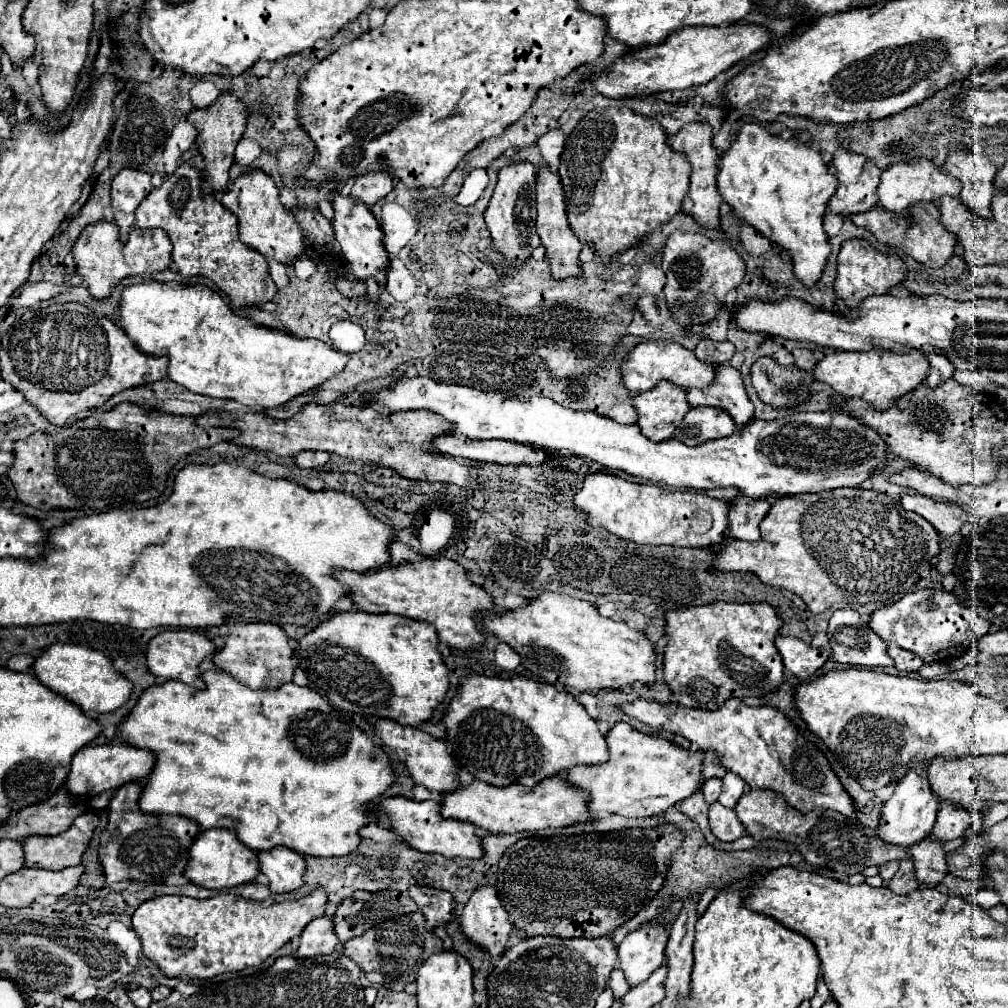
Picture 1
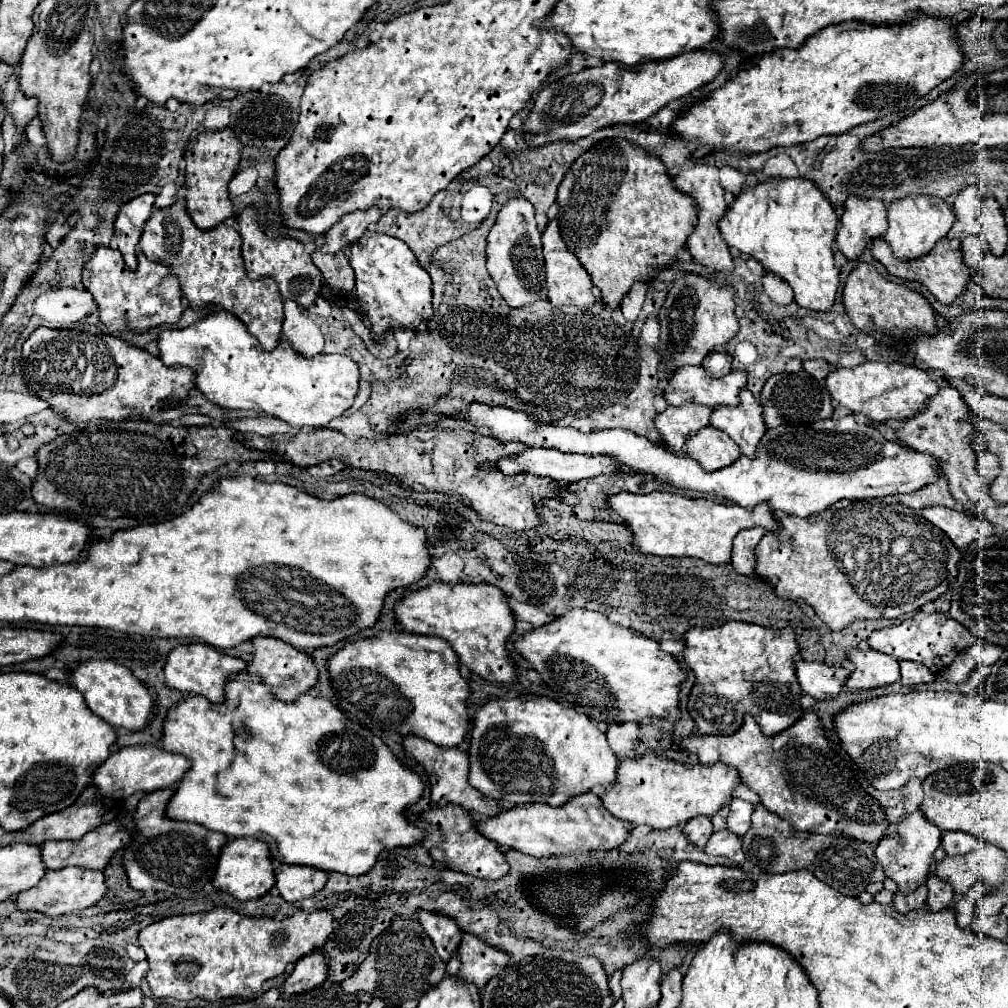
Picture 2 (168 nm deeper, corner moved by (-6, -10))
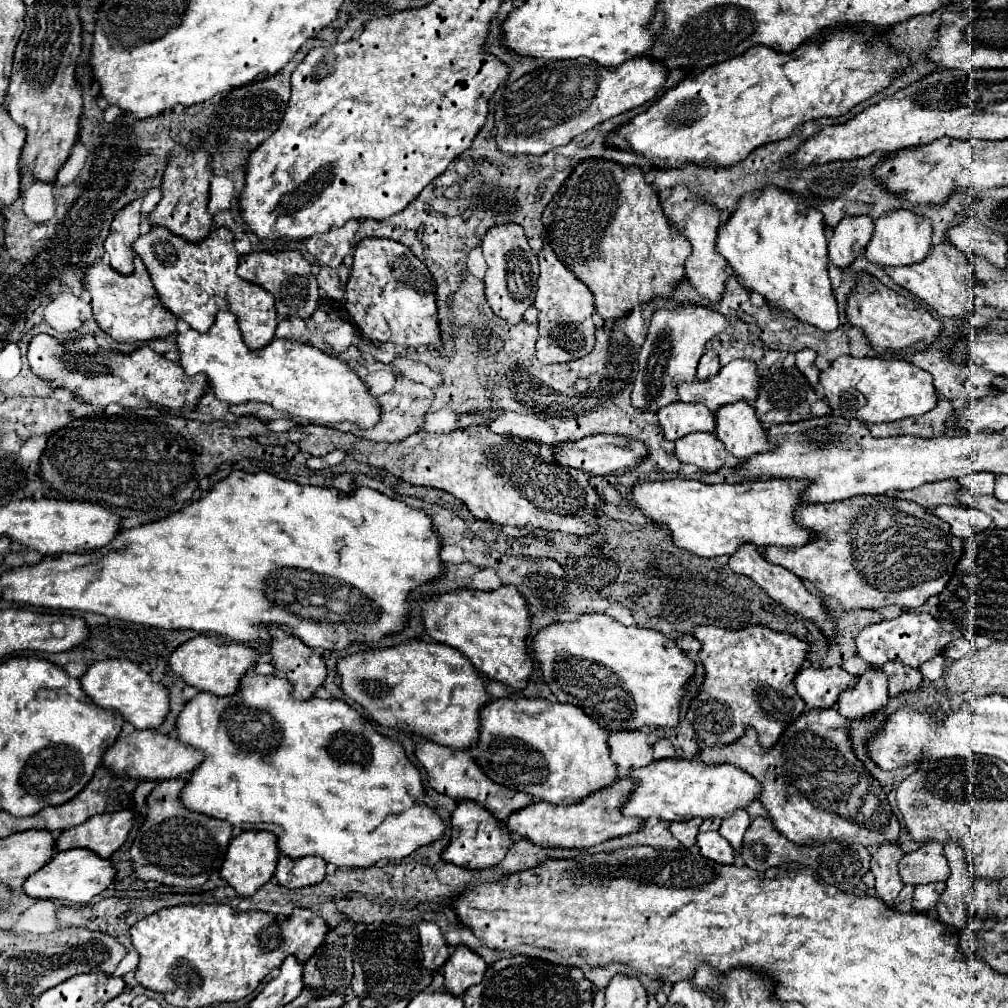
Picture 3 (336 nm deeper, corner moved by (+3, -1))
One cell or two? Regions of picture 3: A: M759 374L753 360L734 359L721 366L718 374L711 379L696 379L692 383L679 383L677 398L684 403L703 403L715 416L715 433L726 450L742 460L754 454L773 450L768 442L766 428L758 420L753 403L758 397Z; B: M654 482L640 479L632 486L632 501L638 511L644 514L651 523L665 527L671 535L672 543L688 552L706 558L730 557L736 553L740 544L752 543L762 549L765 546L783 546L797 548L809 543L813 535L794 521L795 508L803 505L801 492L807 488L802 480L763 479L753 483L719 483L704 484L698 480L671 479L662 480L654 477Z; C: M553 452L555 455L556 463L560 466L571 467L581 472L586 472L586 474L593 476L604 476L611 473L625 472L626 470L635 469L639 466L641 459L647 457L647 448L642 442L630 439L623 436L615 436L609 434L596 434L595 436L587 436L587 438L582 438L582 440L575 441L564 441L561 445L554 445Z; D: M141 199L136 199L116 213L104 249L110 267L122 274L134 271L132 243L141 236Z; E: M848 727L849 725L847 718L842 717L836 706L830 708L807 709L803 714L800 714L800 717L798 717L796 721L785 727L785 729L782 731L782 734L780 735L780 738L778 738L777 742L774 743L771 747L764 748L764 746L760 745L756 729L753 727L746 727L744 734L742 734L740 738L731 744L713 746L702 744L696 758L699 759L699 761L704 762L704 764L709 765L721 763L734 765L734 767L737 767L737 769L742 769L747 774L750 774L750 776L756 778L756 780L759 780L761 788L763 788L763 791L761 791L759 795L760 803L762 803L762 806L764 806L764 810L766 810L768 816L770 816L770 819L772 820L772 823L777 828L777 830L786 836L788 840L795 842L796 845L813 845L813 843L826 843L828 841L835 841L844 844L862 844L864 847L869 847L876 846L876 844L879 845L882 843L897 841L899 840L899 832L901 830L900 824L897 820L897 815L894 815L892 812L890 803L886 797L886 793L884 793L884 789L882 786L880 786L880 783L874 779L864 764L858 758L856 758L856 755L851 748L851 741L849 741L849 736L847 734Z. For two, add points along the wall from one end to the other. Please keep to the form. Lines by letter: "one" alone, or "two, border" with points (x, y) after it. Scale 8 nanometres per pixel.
A: two, border (751, 404), (745, 399), (740, 399), (731, 403), (725, 403), (715, 413)
B: one
C: one
D: one
E: one

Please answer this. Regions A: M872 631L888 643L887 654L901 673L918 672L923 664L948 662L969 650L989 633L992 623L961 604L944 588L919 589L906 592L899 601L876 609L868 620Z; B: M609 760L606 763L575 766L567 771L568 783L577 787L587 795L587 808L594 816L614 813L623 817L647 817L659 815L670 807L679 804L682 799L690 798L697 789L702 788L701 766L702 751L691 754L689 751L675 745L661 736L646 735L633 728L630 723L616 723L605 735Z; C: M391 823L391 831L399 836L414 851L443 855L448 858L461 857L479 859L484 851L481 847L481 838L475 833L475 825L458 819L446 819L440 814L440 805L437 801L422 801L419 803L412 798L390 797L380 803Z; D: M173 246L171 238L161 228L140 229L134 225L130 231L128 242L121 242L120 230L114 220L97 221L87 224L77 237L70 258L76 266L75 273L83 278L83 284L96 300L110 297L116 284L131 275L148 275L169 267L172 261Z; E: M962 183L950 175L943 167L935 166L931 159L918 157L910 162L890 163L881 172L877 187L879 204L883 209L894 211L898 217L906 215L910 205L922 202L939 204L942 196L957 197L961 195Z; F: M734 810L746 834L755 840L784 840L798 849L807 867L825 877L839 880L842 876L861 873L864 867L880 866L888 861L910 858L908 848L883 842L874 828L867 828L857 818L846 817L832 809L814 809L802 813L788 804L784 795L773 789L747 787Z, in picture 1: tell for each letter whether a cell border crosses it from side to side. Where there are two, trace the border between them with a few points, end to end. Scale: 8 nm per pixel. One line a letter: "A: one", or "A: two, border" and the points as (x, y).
A: two, border (888, 644), (894, 642), (898, 646), (914, 652), (924, 662)
B: one
C: one
D: one
E: one
F: one

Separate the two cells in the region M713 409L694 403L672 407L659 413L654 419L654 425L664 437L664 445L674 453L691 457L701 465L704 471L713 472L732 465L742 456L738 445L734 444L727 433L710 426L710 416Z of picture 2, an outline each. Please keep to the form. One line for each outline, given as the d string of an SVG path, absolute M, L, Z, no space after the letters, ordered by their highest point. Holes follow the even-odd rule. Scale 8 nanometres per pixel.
M694 403L672 407L659 413L654 419L654 425L664 437L664 445L674 453L683 455L684 445L696 433L710 426L710 416L713 409Z
M713 426L705 427L689 437L684 445L683 455L697 461L708 472L732 465L742 456L738 445L734 444L729 435Z

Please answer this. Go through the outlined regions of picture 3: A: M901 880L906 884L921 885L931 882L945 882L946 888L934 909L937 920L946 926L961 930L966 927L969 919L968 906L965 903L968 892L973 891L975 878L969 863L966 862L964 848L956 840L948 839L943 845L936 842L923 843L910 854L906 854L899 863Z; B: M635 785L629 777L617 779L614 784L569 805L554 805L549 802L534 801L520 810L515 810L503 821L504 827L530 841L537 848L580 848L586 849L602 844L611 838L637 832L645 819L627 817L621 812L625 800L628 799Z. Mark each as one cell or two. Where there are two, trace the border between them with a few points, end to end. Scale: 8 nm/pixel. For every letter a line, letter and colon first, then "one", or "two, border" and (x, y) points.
A: two, border (943, 845), (943, 855), (948, 864), (949, 871), (945, 882)
B: one

